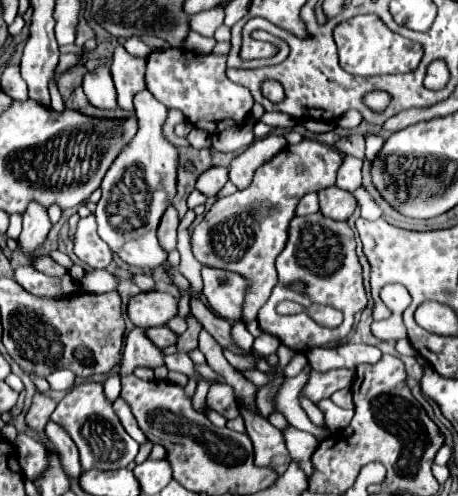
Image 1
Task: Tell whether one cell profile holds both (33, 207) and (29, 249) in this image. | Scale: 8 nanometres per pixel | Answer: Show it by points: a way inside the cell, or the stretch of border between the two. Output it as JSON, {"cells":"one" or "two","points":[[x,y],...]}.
{"cells":"one","points":[[32,228]]}

